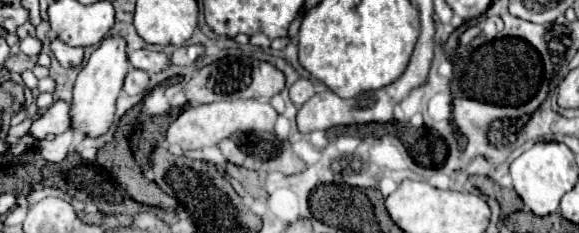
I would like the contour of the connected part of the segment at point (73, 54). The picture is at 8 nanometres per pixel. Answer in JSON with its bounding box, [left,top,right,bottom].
[51,40,83,68]

